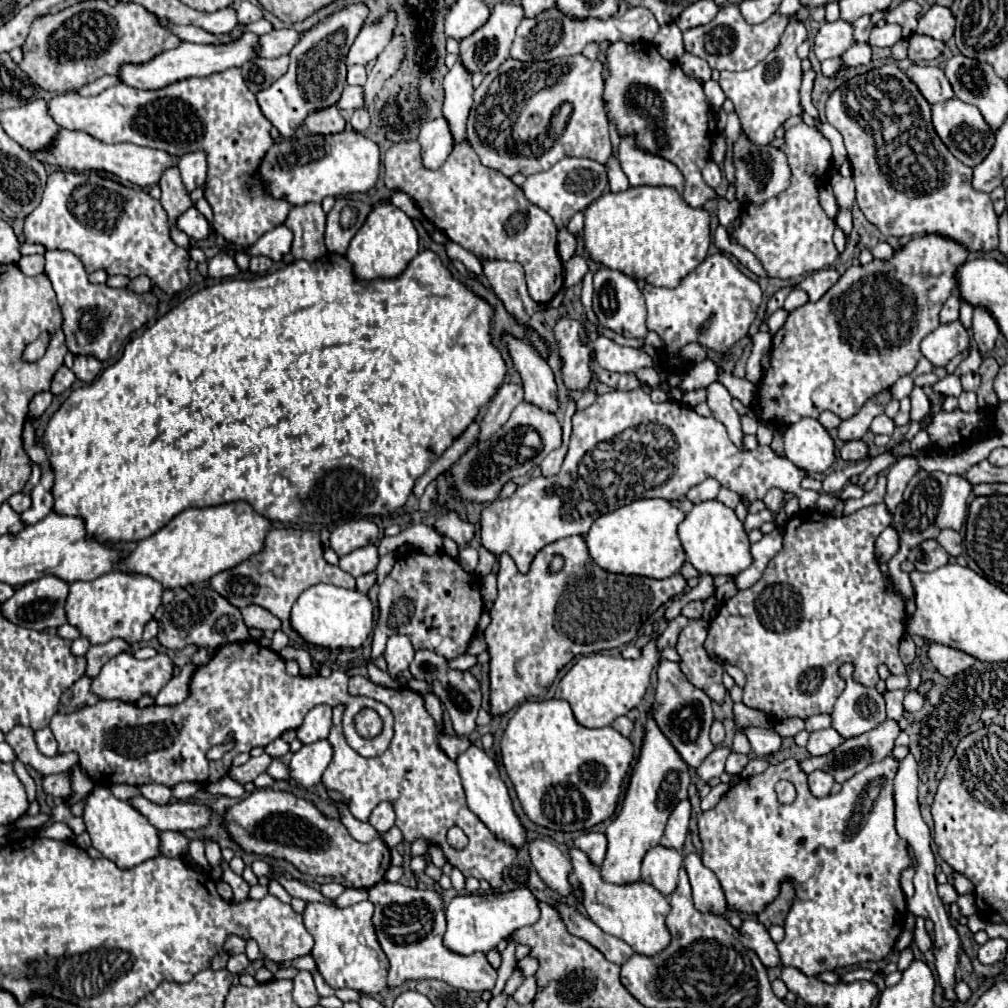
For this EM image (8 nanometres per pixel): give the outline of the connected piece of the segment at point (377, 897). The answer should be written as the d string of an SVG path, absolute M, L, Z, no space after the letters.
M378 882L370 888L370 902L374 904L374 930L376 938L390 962L388 986L402 986L406 980L438 978L454 988L468 992L484 992L494 988L496 970L486 960L486 954L476 952L472 956L460 956L450 952L442 944L446 930L446 918L442 908L442 898L434 890L418 890L402 884Z

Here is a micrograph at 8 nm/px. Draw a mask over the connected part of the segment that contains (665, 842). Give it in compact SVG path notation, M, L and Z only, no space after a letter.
M682 800L678 802L678 806L672 810L668 824L666 824L666 832L660 840L660 846L666 848L682 848L686 834L688 834L688 820L690 820L690 802Z

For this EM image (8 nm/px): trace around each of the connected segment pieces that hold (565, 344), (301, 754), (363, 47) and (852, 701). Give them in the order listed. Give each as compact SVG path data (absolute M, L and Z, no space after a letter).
M560 318L556 324L556 340L560 344L560 354L564 360L562 378L564 384L572 390L586 388L592 378L592 348L584 342L582 324L572 318Z
M318 740L314 744L302 746L288 762L290 778L302 784L304 788L310 788L320 782L330 760L332 760L332 748L328 740Z
M388 10L378 22L364 24L362 30L358 32L354 44L350 46L350 52L346 56L346 64L348 66L352 66L352 64L366 66L368 62L376 60L378 54L392 40L396 26L398 26L398 18L392 10Z
M854 680L846 682L846 690L836 700L832 716L832 728L842 738L854 738L874 730L886 720L884 696L876 688L866 688Z

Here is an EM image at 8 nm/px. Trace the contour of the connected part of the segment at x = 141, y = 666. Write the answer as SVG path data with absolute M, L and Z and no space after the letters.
M122 652L114 658L110 658L100 674L96 678L92 678L92 686L90 690L100 698L100 700L124 700L124 702L138 702L138 698L142 698L144 694L156 698L158 692L170 682L172 678L172 660L166 654L156 654L154 658L148 660L136 660L132 654Z

